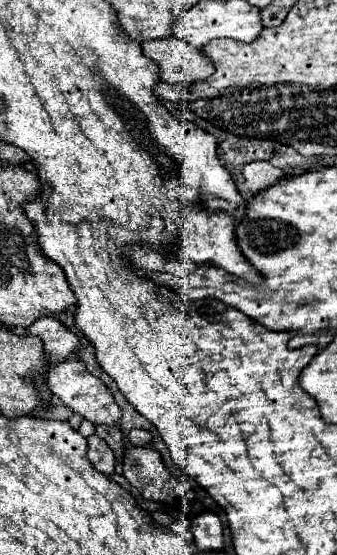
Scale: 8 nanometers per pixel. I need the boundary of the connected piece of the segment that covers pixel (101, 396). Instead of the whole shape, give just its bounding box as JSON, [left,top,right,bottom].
[47,360,121,426]

